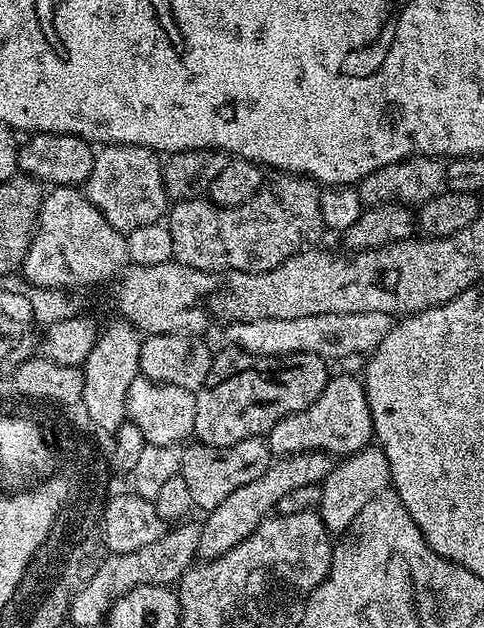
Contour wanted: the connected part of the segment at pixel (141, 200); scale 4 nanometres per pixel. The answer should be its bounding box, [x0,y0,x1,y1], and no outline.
[83,145,170,235]

